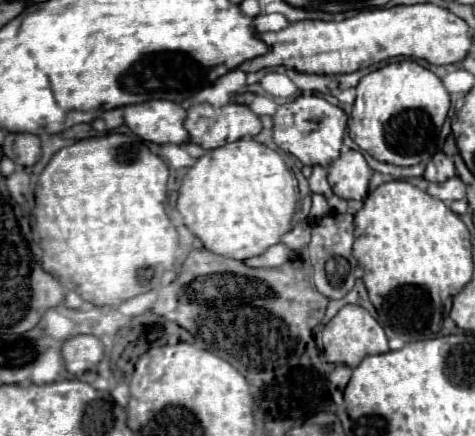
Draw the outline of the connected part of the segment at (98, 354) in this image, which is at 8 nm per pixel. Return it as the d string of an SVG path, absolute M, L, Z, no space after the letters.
M73 336L63 344L61 352L67 372L73 376L93 370L105 358L105 346L95 336Z

